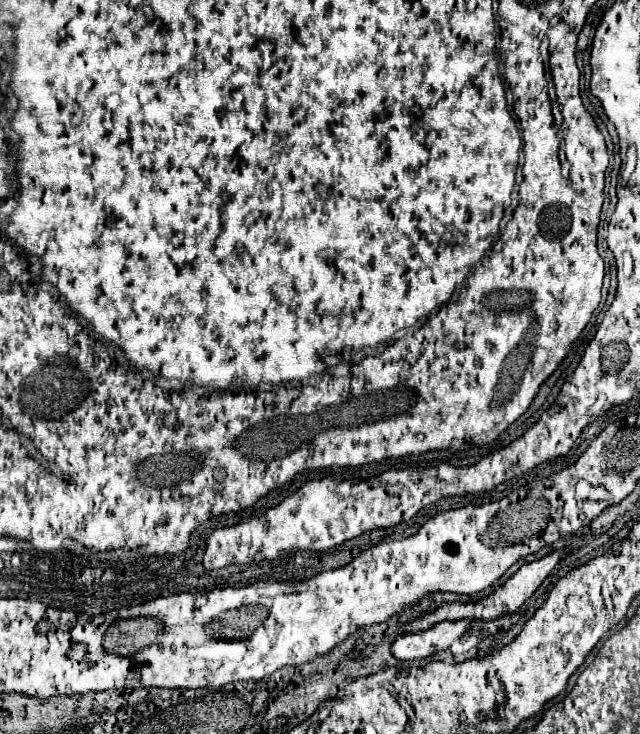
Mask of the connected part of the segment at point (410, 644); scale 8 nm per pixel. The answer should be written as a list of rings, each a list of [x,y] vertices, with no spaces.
[[[469,619],[469,621],[441,621],[425,631],[407,633],[407,635],[399,637],[393,643],[391,651],[401,661],[429,657],[437,651],[449,649],[451,643],[457,641],[469,629],[471,623],[473,623],[473,619]]]

